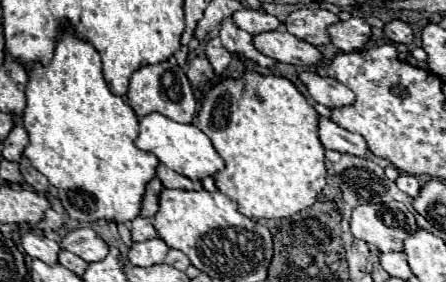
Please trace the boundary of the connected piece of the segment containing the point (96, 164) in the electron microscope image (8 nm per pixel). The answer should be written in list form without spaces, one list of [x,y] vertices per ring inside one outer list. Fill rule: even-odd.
[[[65,29],[61,33],[51,63],[47,67],[43,65],[31,67],[29,85],[25,93],[27,93],[27,107],[23,113],[23,127],[29,133],[29,145],[25,147],[25,157],[57,189],[57,197],[63,203],[69,217],[83,223],[99,219],[125,223],[135,219],[141,211],[145,185],[155,177],[155,167],[159,165],[159,159],[151,153],[139,151],[135,143],[129,143],[129,131],[139,127],[137,115],[121,97],[109,91],[101,73],[101,57],[95,51],[95,47],[77,39],[71,29]],[[129,151],[135,151],[135,167],[133,159],[129,159]]]

